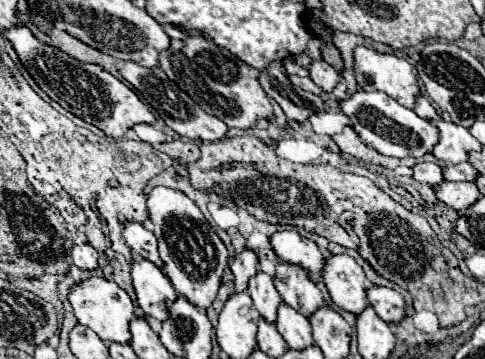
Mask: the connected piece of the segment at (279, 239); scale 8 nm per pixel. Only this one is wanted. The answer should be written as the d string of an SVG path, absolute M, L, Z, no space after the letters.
M279 231L271 237L271 245L283 261L299 265L309 275L321 277L325 267L325 257L311 239L299 235L297 231Z

